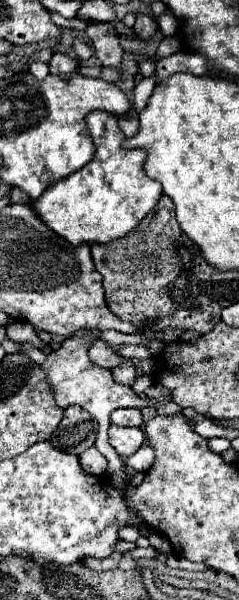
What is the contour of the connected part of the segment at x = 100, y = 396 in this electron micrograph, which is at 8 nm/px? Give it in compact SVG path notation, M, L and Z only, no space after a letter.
M85 334L85 336L71 336L67 338L59 350L53 350L47 360L41 364L41 370L47 374L47 382L53 388L55 394L55 402L61 408L69 408L71 404L81 406L83 410L87 410L95 420L98 422L97 440L95 440L95 448L99 452L105 454L107 458L107 476L111 480L111 486L115 486L121 494L129 488L129 480L131 476L125 472L125 464L123 460L117 456L117 452L111 448L109 440L107 440L107 428L109 428L109 416L113 410L117 408L141 408L147 406L147 400L141 400L135 396L135 392L131 390L131 386L125 384L117 384L111 376L111 372L107 368L101 368L97 364L93 364L87 356L89 346L97 340L97 334Z

